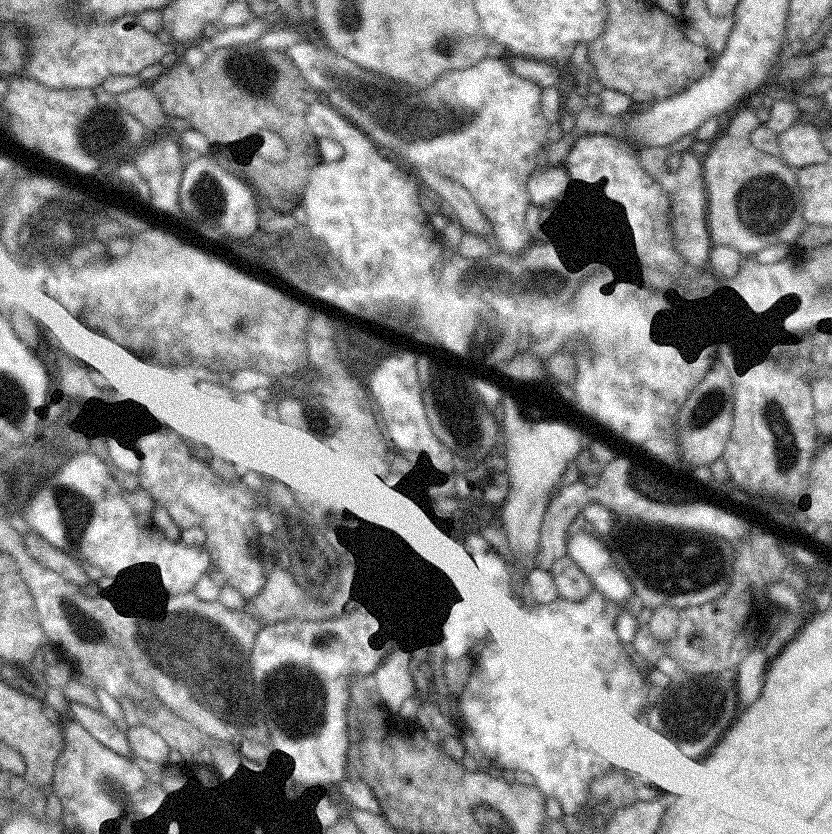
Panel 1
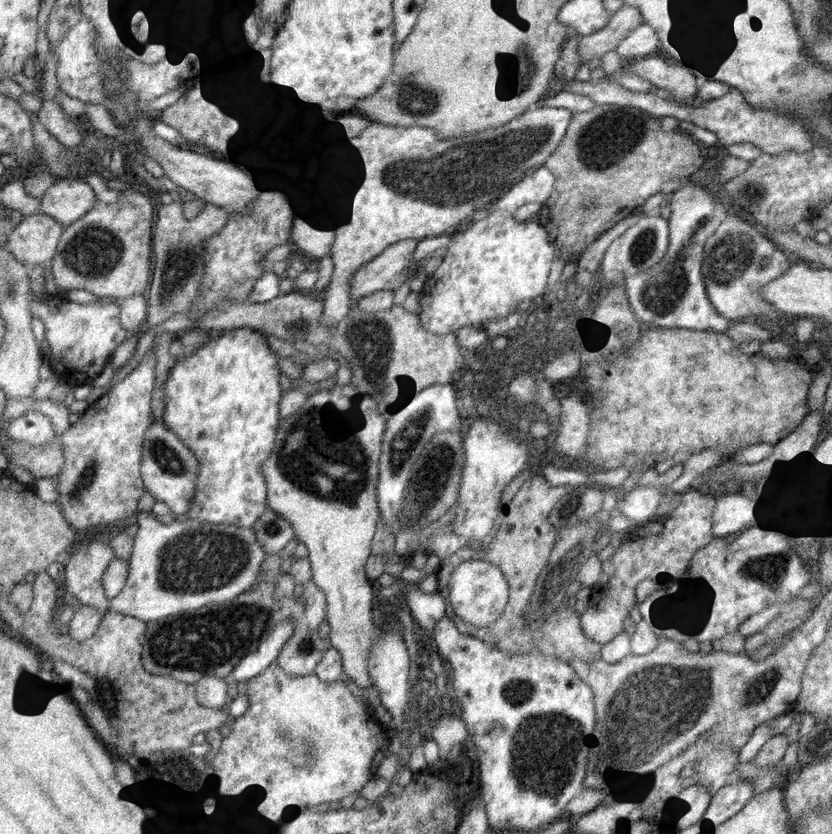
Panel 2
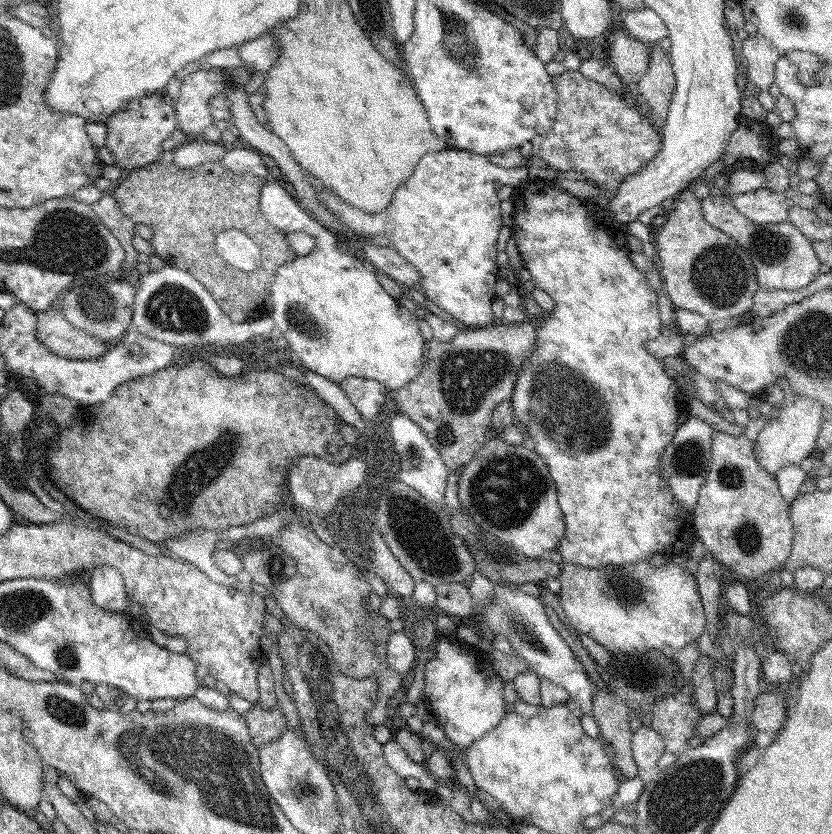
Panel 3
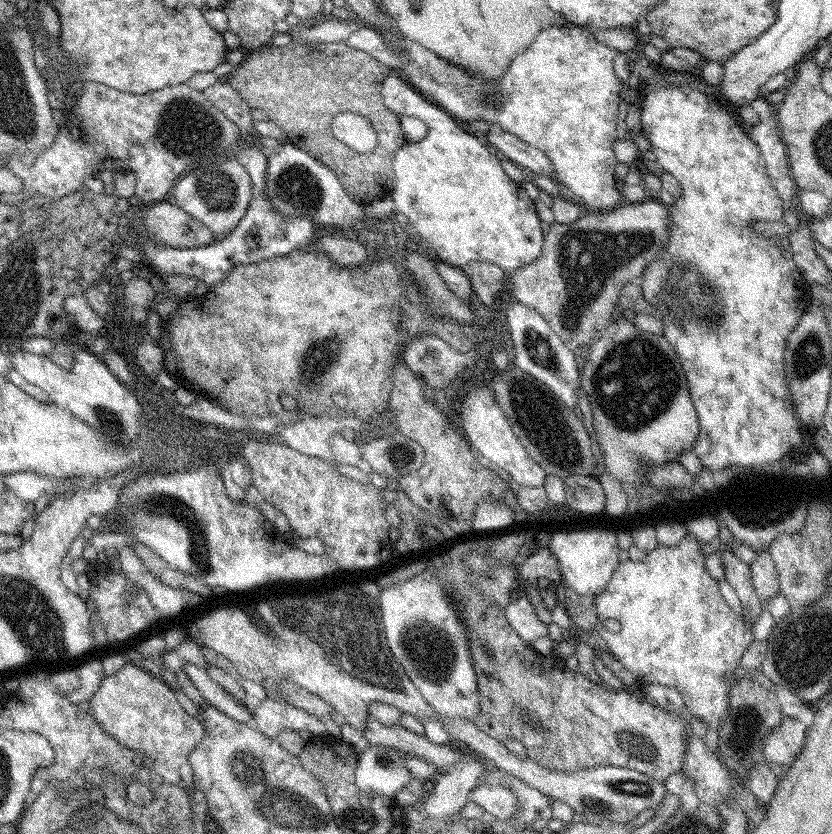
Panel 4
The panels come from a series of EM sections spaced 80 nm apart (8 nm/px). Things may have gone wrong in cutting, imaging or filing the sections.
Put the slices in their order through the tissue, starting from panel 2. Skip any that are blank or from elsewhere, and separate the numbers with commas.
2, 1, 4, 3

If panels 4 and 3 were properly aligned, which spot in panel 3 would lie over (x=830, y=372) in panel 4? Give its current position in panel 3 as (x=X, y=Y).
(x=703, y=480)

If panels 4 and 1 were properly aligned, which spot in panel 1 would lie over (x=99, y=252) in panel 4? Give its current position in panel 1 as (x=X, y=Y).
(x=23, y=197)

